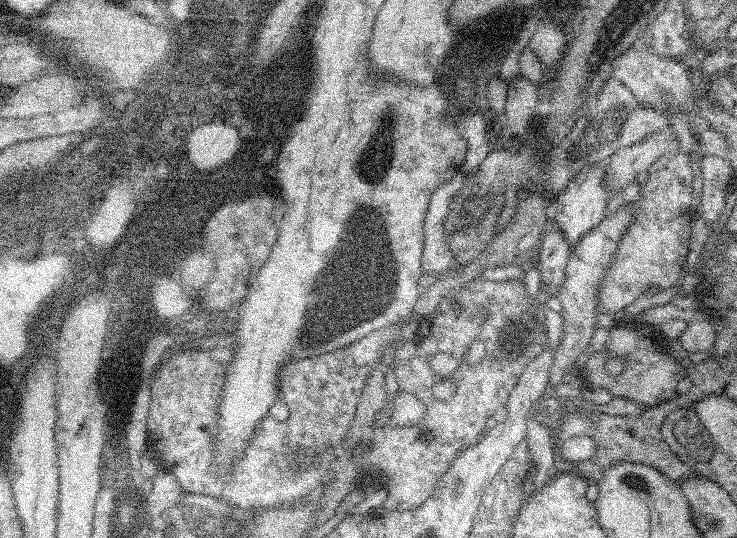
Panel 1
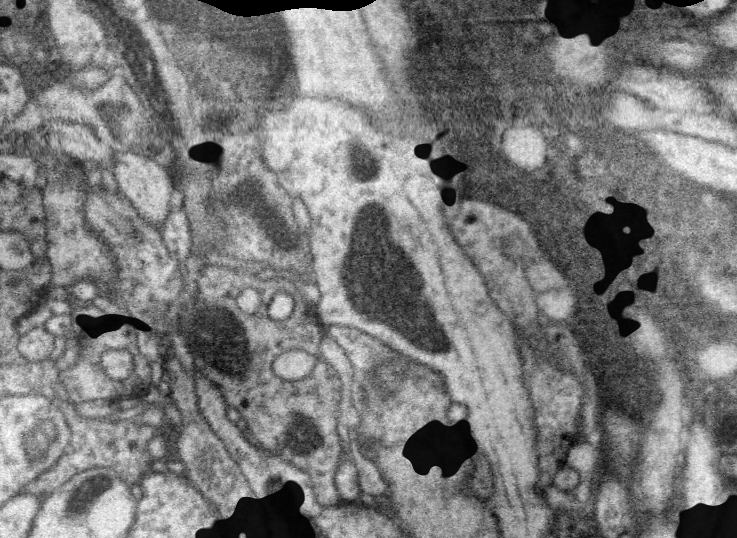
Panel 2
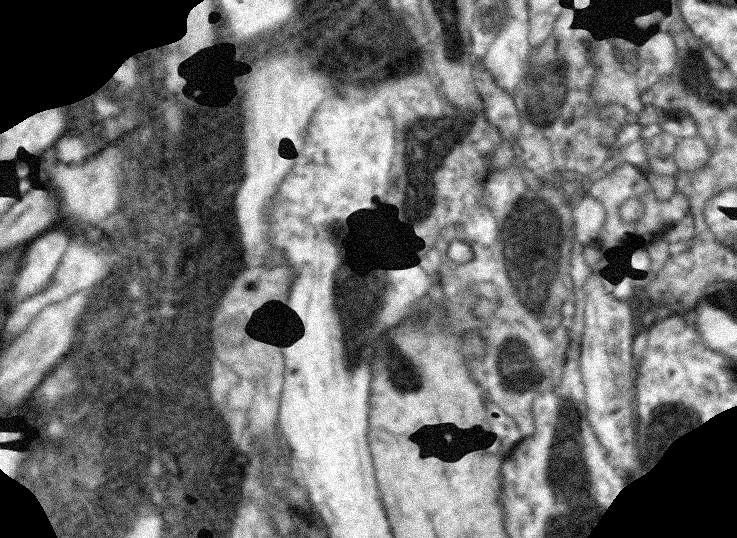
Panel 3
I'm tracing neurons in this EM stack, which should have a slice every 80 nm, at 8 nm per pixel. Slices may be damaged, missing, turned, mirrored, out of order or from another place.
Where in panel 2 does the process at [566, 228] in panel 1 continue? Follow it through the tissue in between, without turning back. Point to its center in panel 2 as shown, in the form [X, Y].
[142, 180]

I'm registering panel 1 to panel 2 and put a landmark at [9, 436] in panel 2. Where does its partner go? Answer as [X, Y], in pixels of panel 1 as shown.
[727, 436]

